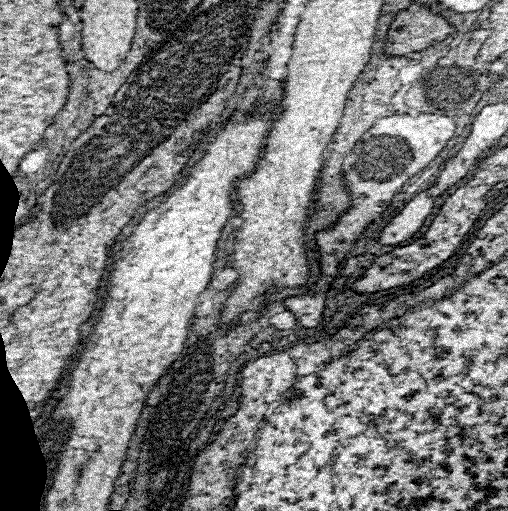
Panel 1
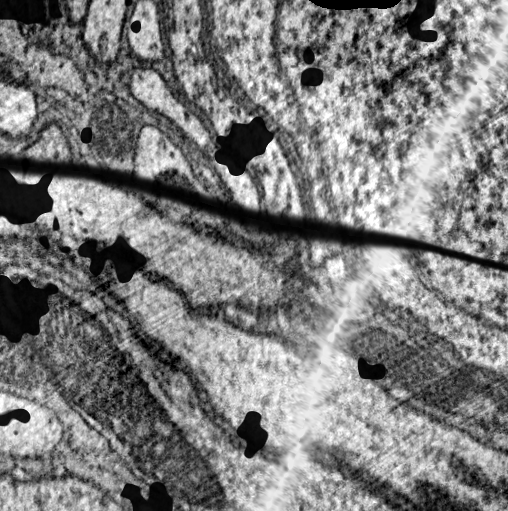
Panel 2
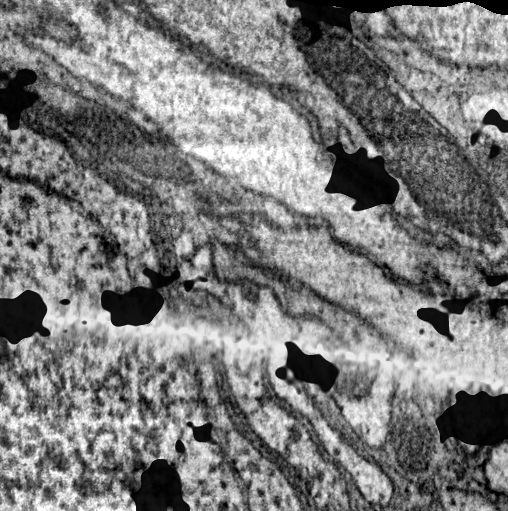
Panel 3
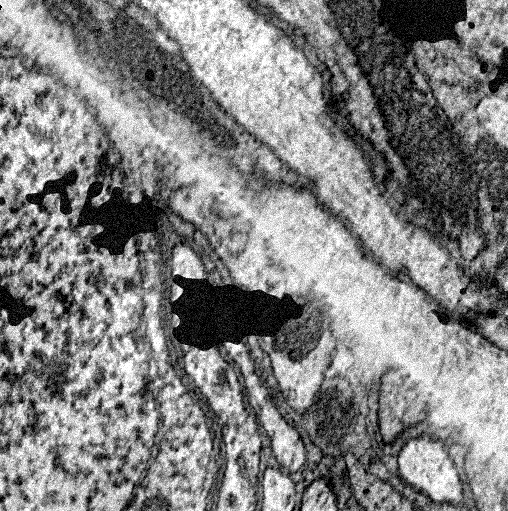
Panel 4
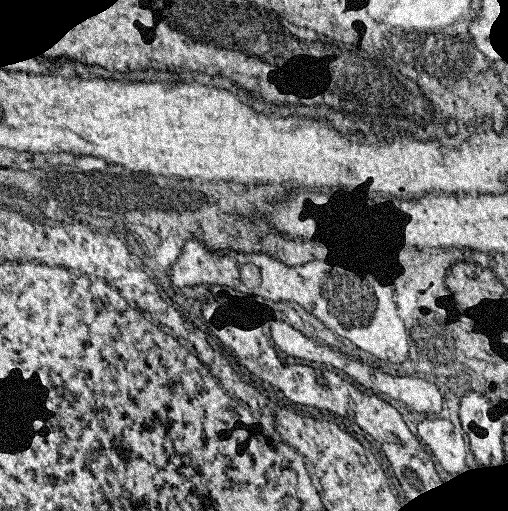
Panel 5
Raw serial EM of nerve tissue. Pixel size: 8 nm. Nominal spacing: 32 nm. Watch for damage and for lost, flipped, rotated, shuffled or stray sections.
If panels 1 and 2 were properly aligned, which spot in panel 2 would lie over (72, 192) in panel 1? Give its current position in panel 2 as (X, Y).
(183, 477)

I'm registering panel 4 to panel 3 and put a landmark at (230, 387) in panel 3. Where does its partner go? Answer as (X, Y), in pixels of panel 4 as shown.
(172, 320)

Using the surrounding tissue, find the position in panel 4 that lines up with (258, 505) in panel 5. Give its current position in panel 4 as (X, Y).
(95, 427)

